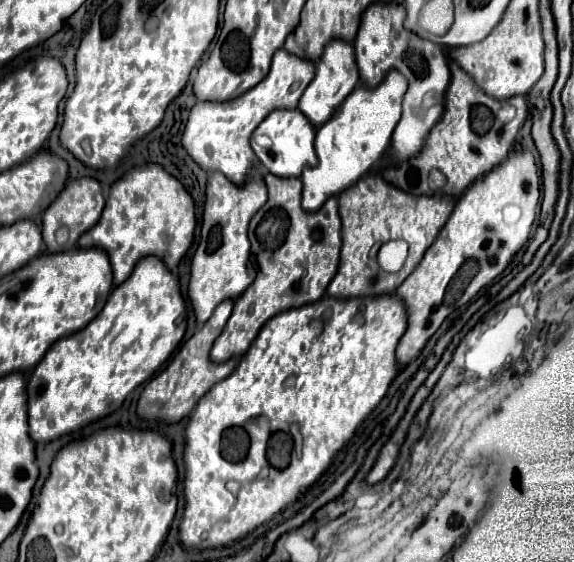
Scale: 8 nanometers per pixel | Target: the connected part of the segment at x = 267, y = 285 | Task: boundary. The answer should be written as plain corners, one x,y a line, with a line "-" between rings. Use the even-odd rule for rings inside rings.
267,173
263,179
269,187
269,201
255,213
249,225
249,241
257,263
257,277
245,293
235,299
235,309
211,349
211,359
215,363
245,355
261,327
273,315
319,301
337,273
341,249
341,217
337,197
331,197
317,211
305,211
301,207
301,181
297,177
277,177

